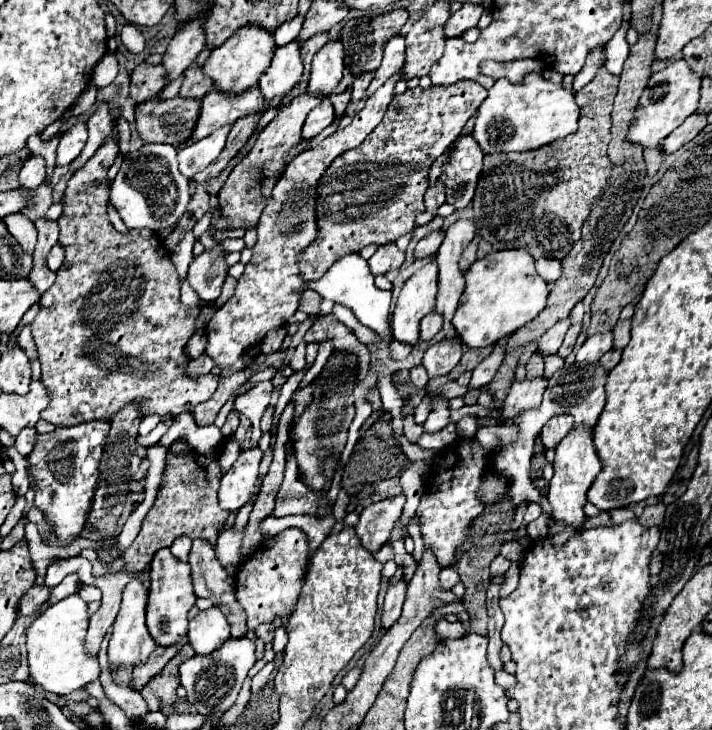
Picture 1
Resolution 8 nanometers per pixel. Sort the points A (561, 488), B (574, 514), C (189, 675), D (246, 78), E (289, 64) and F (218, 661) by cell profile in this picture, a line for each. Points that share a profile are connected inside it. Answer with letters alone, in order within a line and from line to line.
A B
C F
D
E

